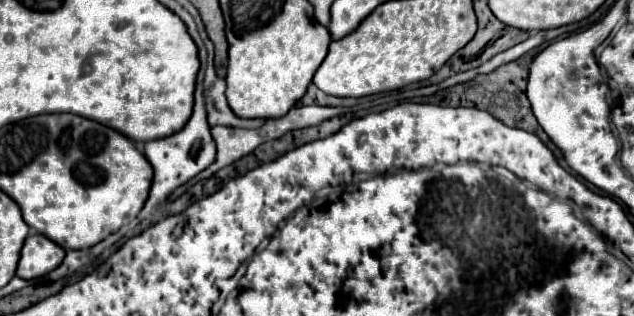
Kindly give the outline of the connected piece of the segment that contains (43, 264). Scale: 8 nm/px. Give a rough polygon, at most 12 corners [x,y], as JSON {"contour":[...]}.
{"contour":[[34,233],[26,237],[16,275],[36,279],[66,251]]}

